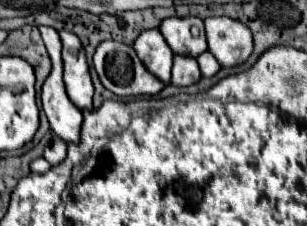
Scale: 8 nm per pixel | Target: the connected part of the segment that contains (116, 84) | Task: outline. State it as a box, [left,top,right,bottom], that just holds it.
[92,41,166,97]

